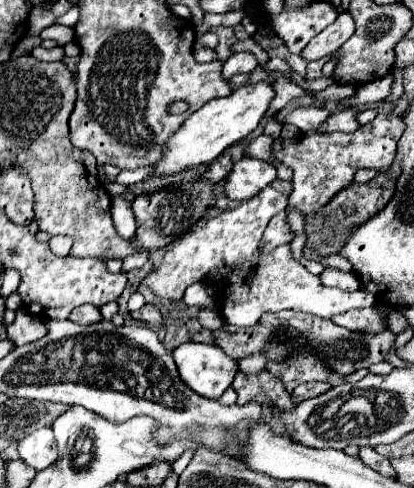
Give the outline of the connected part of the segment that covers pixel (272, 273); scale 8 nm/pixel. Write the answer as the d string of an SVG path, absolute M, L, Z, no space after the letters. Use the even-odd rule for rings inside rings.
M267 186L257 196L247 202L241 202L235 210L225 210L215 218L209 218L205 226L196 226L175 240L171 248L165 250L163 264L157 272L151 272L143 284L149 286L157 296L163 298L183 298L183 292L189 284L209 280L217 288L221 314L229 324L235 326L255 326L255 322L265 312L279 310L299 310L309 312L319 318L331 318L349 310L369 308L377 300L365 290L343 292L339 288L327 288L319 282L319 276L313 276L299 264L289 244L279 246L271 254L263 256L257 252L263 230L267 228L267 216L273 216L275 210L285 210L287 196ZM243 262L243 268L233 272L233 264Z

